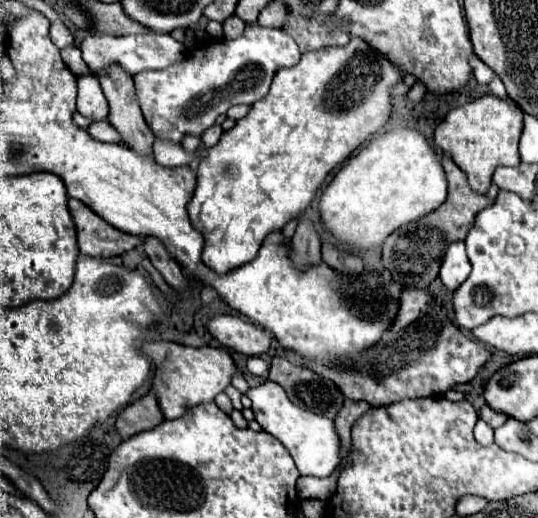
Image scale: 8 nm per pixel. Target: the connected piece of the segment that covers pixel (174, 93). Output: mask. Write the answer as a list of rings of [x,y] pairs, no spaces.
[[[247,25],[245,33],[233,41],[207,41],[193,49],[189,57],[161,71],[141,71],[133,75],[135,99],[155,137],[181,143],[185,135],[201,135],[217,115],[233,105],[253,105],[269,91],[273,75],[281,67],[299,63],[301,53],[291,35],[281,29]]]

